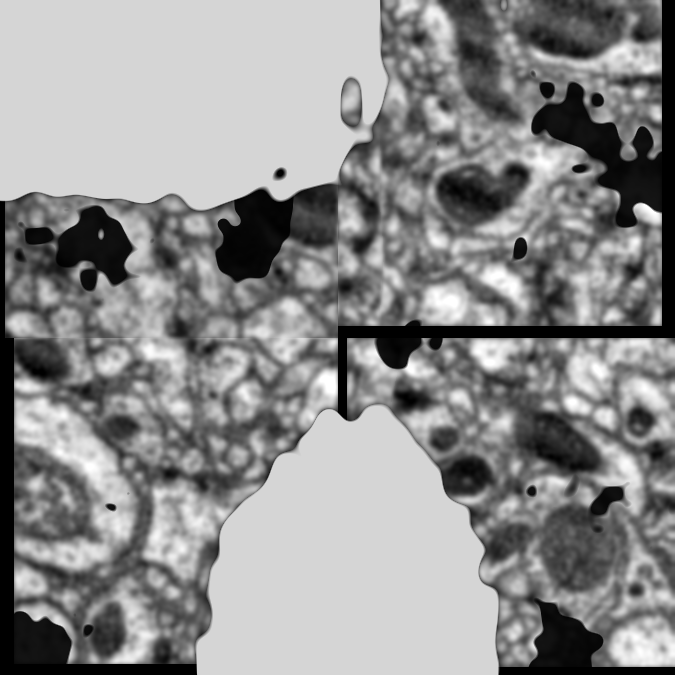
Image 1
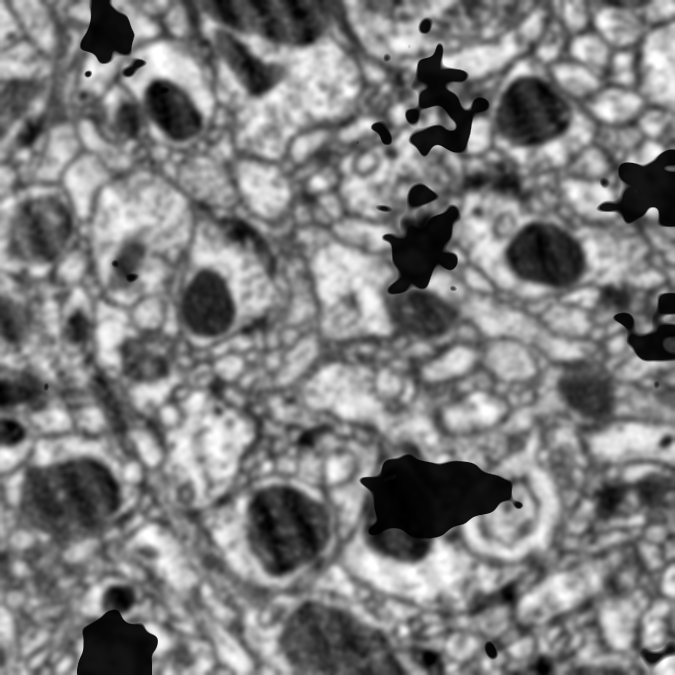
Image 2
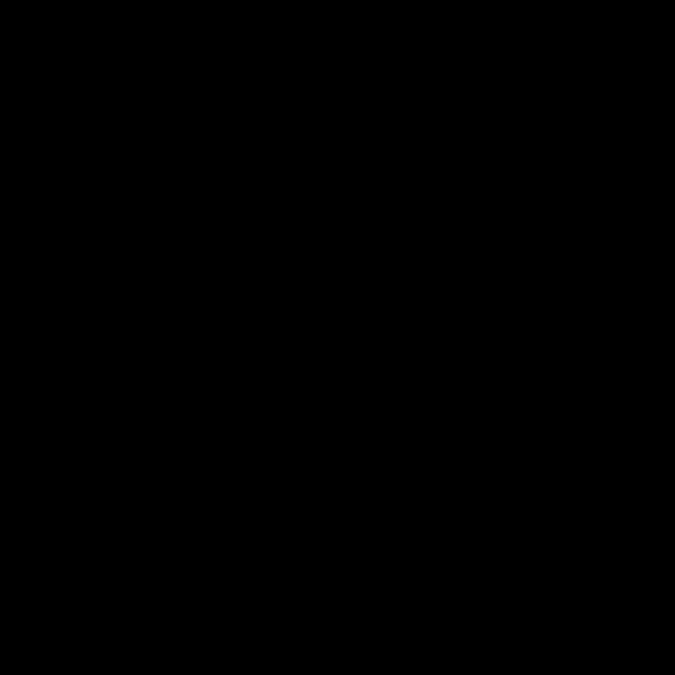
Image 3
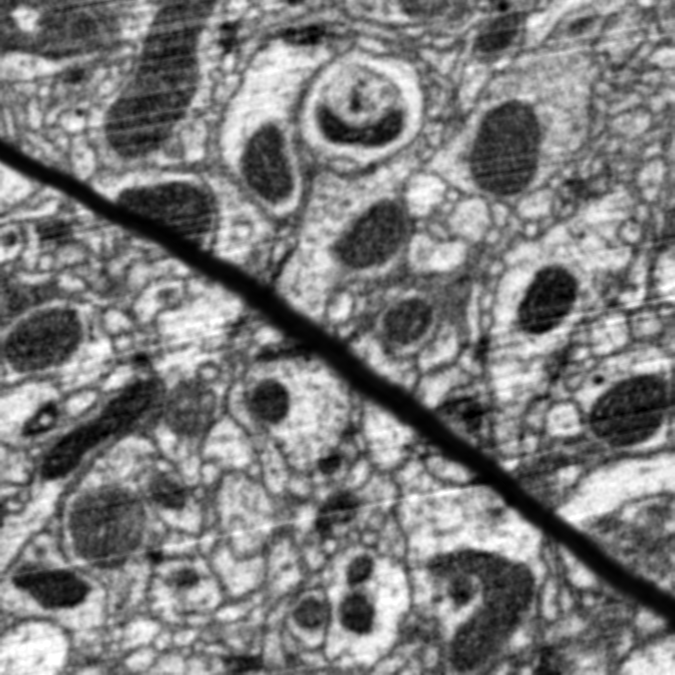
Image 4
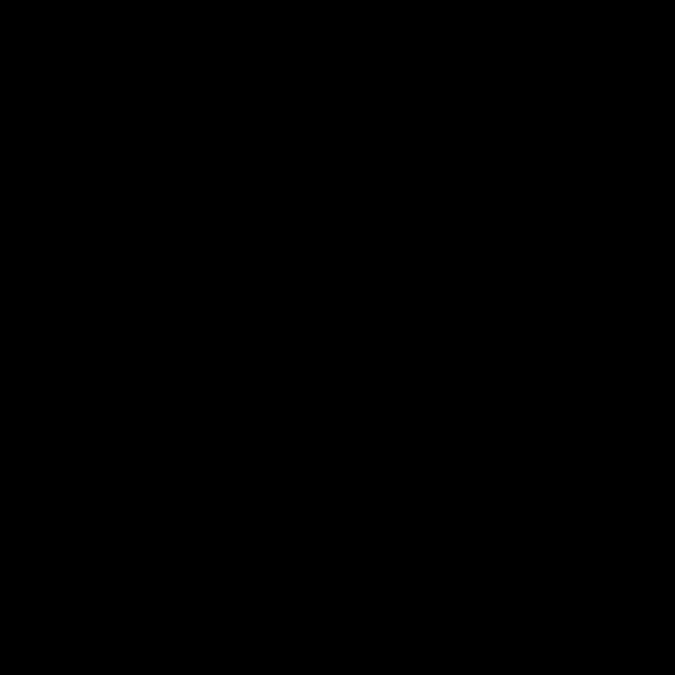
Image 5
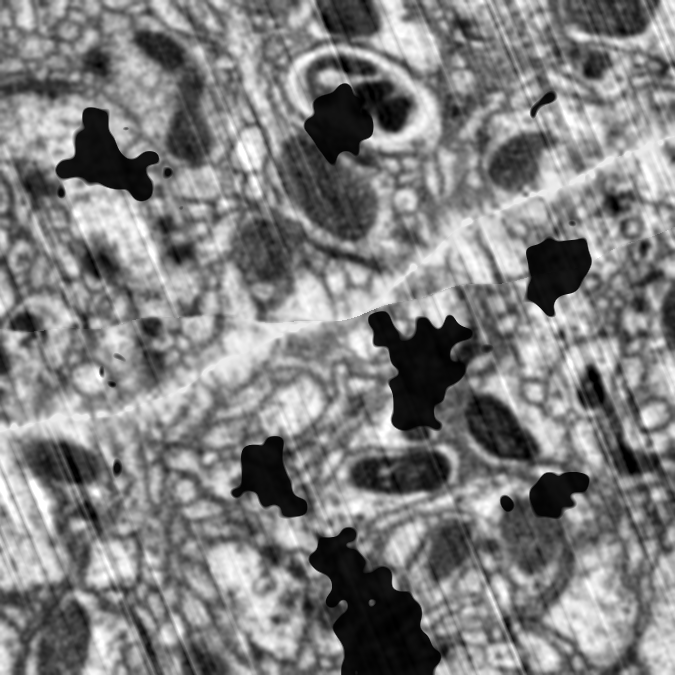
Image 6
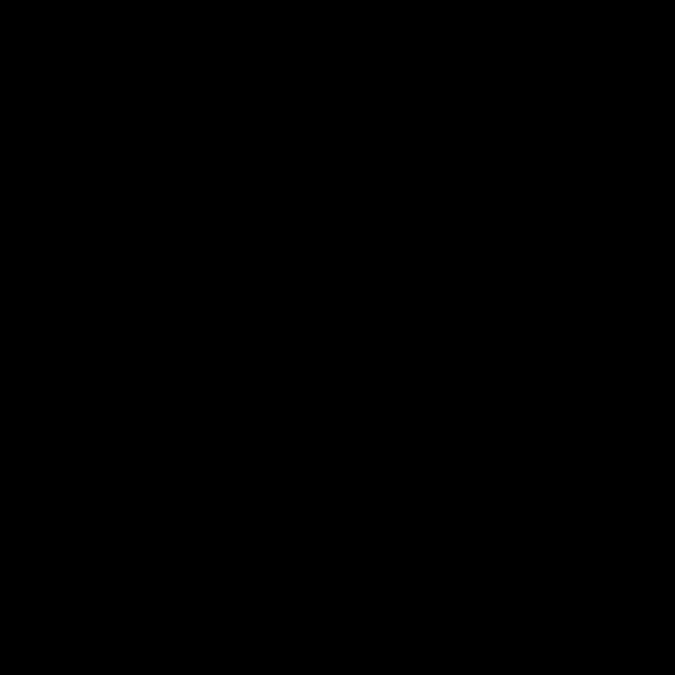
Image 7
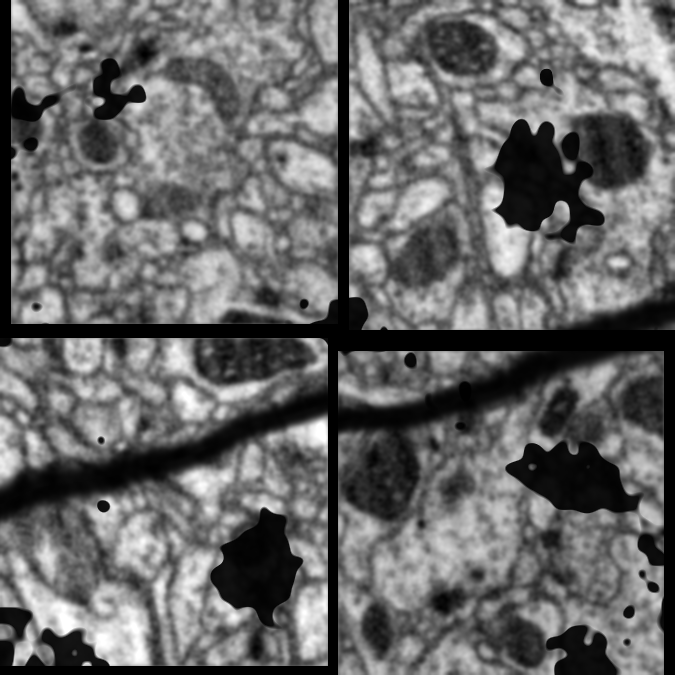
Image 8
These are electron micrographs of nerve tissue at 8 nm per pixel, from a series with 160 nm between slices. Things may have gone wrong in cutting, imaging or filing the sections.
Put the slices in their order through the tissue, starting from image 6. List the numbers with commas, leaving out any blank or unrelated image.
6, 1, 4, 2, 8

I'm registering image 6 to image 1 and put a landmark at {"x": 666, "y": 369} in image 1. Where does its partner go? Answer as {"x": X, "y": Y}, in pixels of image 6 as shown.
{"x": 625, "y": 363}

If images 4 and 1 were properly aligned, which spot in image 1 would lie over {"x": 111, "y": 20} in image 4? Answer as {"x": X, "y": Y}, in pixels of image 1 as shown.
{"x": 541, "y": 17}

